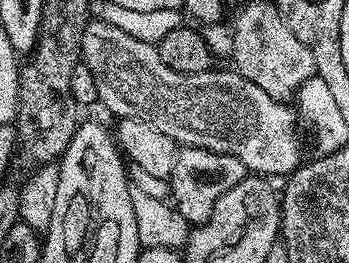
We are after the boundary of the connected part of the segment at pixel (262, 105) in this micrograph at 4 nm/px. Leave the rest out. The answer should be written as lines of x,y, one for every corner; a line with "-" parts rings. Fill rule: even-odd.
97,19
87,21
84,27
80,61
88,67
88,71
92,71
92,79
96,79
99,102
103,106
106,104
115,113
115,118
140,119
156,127
156,131
164,131
164,135
168,135
182,147
232,155
240,159
240,163
244,163
254,175
275,173
282,179
303,164
303,152
294,153
294,144
300,141
299,134
294,133
295,114
285,104
278,109
282,103
279,98
270,97
268,91
260,91
256,83
248,83
244,75
229,68
211,67
200,75
184,75
180,71
172,71
172,67
167,67
160,59
155,46
140,43
140,39
132,39
128,31
120,31
120,27
112,27
112,23

